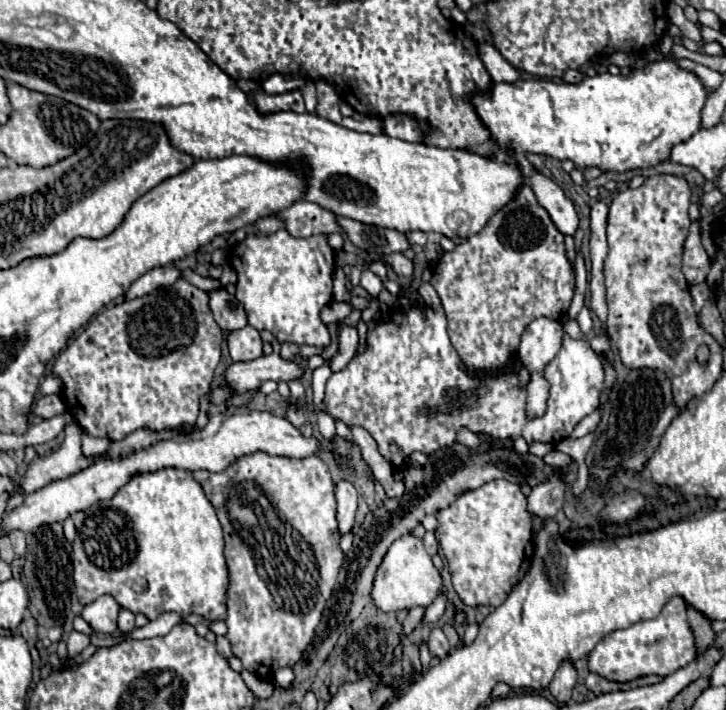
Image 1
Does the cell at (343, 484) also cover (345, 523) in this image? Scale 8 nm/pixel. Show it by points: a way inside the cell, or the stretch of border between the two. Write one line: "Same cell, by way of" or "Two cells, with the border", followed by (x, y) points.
Same cell, by way of (343, 504)

